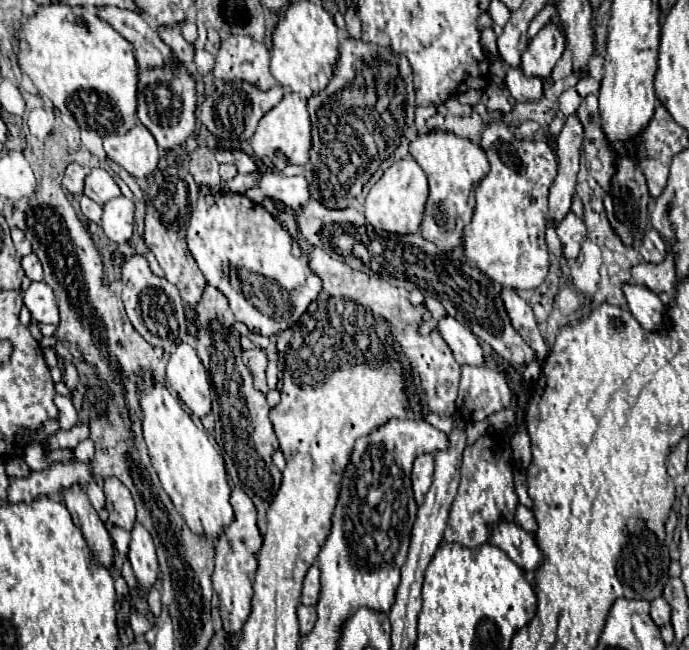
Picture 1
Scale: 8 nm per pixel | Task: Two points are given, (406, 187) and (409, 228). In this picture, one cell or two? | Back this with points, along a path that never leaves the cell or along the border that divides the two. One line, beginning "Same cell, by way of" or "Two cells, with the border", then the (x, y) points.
Same cell, by way of (409, 208)

